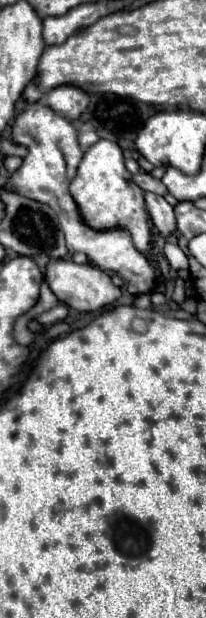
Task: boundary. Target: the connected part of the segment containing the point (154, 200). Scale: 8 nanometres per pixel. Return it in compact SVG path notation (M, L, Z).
M146 192L144 198L146 198L146 208L148 208L148 214L150 214L150 218L152 218L154 228L156 228L162 236L174 234L174 232L176 232L174 208L172 208L162 196L156 196L156 194Z

